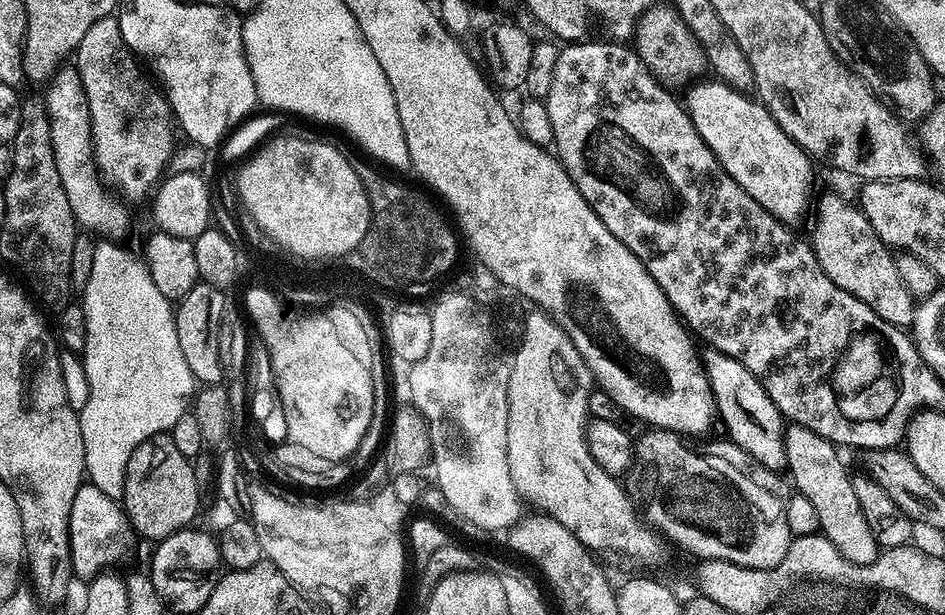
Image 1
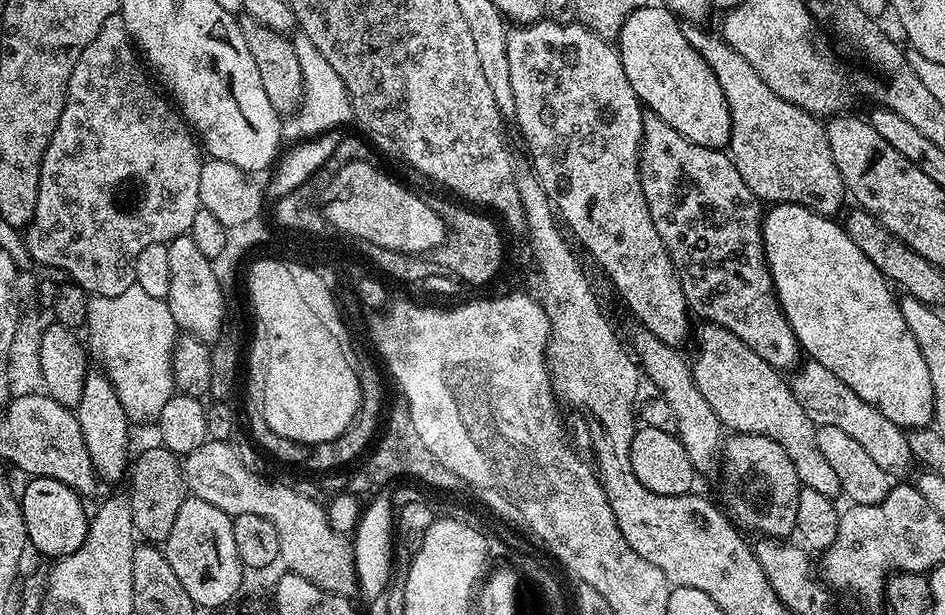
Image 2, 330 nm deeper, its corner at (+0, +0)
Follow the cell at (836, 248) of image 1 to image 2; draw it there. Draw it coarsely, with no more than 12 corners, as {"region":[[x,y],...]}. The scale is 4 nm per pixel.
{"region":[[681,23],[730,110],[761,202],[835,217],[827,127],[762,82],[727,39]]}

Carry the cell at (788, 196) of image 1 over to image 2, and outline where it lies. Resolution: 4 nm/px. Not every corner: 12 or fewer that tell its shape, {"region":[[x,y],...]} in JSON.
{"region":[[645,6],[618,37],[651,115],[723,149],[722,86],[676,13]]}

